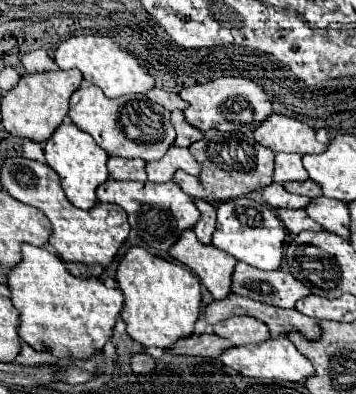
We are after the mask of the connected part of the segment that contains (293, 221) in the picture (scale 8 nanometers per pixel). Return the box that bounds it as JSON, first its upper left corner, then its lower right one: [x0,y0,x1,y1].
[275,210,323,234]

